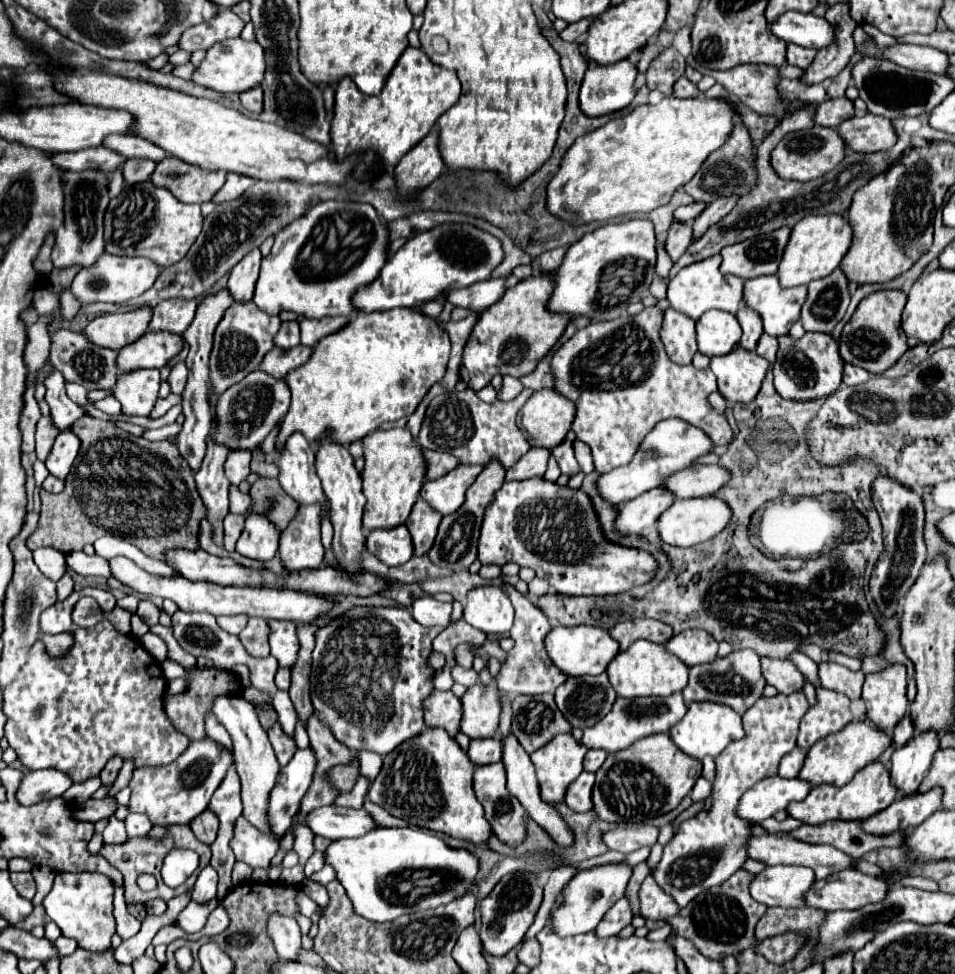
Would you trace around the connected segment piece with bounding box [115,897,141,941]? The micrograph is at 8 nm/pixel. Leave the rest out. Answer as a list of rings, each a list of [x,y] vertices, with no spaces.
[[[119,897],[119,901],[115,901],[115,921],[117,921],[117,933],[123,941],[133,937],[141,927],[141,923],[133,915],[127,913],[125,901],[121,897]]]

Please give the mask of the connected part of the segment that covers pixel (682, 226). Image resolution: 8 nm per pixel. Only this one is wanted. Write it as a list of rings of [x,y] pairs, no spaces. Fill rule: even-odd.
[[[673,223],[669,229],[669,237],[665,241],[665,251],[675,263],[685,249],[691,245],[691,225],[689,223]]]

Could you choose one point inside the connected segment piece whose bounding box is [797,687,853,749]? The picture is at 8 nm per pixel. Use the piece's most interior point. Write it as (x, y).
(831, 712)

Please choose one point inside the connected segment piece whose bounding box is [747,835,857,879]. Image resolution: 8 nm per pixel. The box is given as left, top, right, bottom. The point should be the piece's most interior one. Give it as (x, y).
(772, 850)

